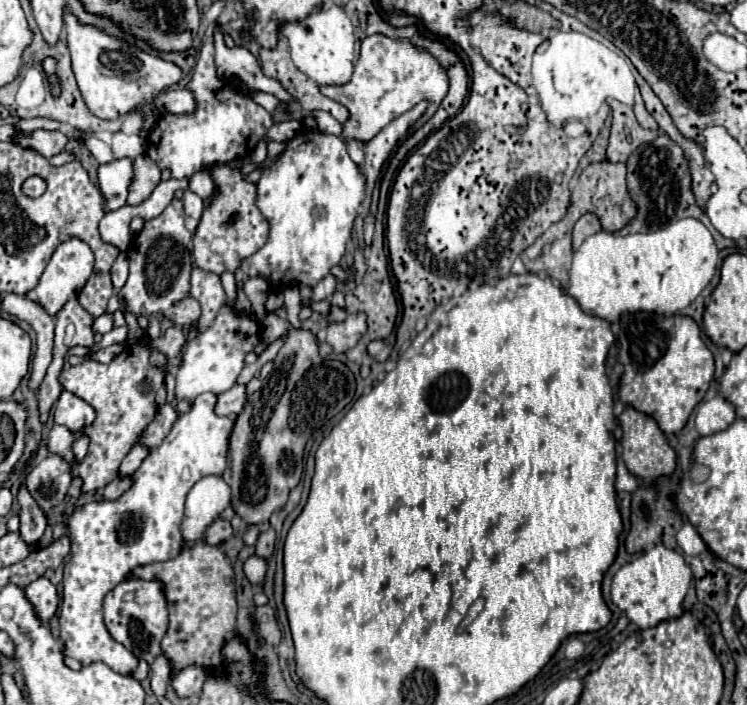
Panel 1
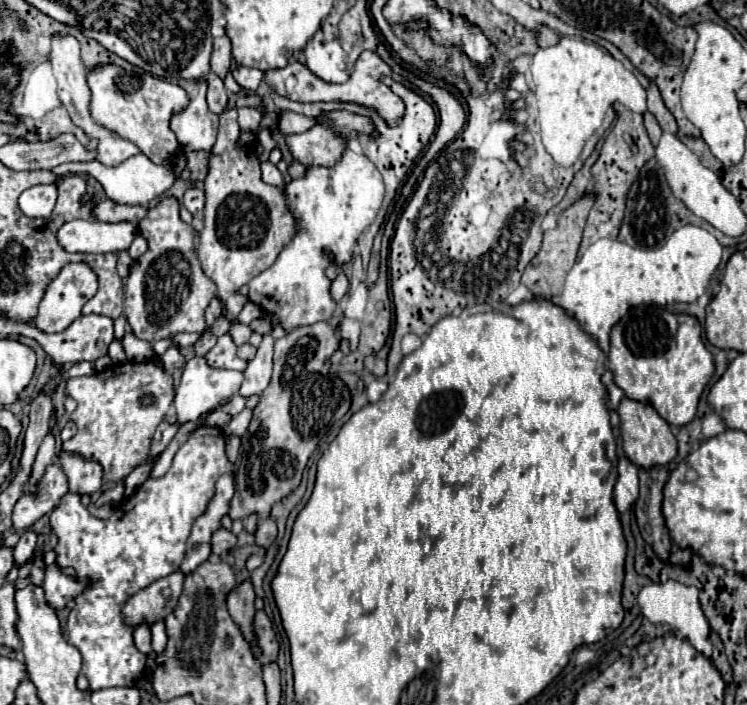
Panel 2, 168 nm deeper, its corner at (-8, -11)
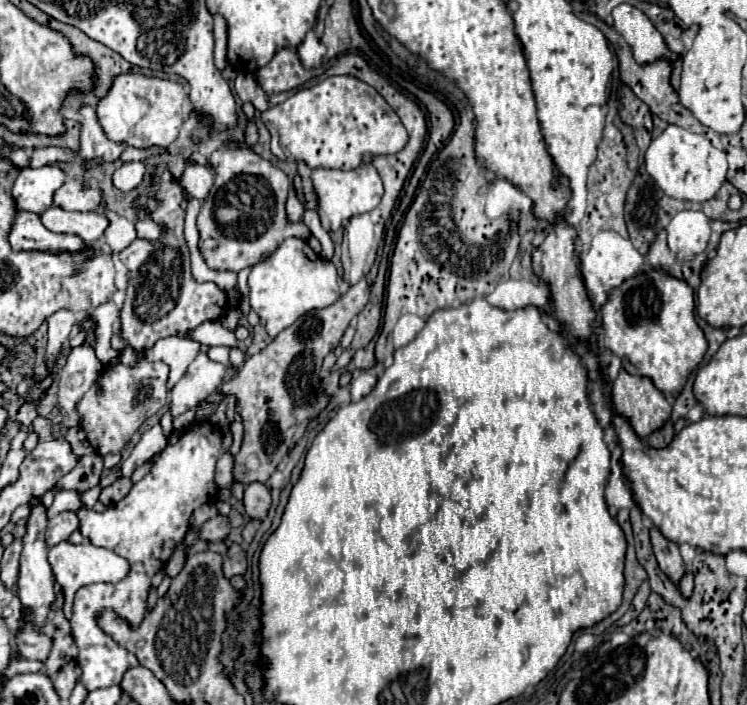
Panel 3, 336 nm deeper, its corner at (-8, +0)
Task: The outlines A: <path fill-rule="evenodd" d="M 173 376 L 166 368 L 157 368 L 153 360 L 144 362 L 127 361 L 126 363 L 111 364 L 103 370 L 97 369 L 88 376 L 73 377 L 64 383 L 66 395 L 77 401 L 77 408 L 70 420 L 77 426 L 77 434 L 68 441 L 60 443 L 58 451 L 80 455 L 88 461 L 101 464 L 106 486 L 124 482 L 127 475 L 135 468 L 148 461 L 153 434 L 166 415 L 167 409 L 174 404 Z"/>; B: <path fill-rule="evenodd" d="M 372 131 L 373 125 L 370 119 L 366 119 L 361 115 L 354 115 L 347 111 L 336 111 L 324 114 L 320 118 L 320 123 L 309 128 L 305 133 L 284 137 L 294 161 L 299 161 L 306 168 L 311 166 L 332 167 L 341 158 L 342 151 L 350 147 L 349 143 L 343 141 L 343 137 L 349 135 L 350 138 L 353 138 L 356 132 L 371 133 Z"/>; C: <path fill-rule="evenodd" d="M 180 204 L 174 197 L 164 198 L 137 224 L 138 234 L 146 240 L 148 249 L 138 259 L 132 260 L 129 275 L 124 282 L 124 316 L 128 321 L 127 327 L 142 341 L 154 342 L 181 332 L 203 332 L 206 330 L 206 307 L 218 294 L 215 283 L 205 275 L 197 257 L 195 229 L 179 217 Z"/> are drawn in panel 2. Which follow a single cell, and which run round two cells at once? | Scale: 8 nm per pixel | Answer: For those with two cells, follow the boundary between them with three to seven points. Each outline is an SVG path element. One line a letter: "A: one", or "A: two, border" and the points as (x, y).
A: one
B: one
C: one

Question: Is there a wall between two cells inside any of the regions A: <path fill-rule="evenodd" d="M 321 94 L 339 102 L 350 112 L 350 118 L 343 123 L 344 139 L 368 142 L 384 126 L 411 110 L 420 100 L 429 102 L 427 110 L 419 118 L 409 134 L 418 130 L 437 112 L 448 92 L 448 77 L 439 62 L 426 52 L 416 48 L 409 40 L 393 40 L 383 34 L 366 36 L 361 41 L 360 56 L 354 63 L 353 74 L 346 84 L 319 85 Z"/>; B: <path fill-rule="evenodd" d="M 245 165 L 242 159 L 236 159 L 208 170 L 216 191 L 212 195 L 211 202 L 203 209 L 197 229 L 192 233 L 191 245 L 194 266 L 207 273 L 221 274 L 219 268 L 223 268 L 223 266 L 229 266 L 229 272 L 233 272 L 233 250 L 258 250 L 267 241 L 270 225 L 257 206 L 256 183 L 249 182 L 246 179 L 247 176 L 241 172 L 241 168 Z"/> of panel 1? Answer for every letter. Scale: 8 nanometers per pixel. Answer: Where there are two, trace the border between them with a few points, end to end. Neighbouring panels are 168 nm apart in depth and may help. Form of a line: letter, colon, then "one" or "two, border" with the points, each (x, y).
A: one
B: one

